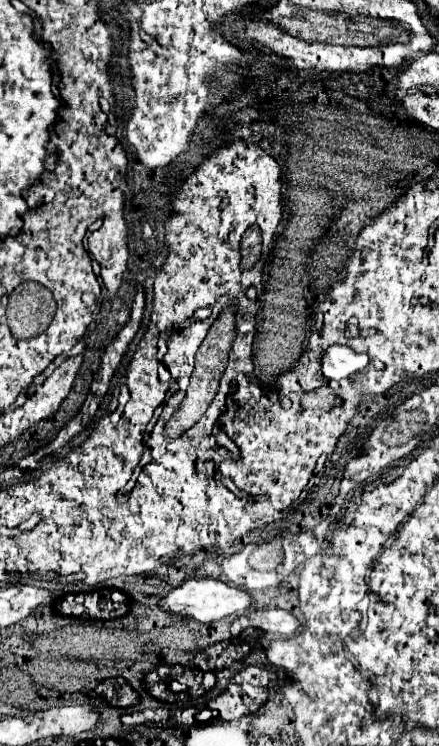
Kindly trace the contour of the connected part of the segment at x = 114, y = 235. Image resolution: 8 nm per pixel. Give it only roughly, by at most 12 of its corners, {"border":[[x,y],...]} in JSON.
{"border":[[106,215],[88,235],[88,253],[100,263],[108,297],[126,271],[124,217]]}

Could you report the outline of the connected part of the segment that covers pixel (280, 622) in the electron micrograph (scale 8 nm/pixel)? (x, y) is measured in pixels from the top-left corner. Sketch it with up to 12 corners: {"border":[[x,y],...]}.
{"border":[[262,609],[247,615],[265,633],[294,635],[298,619],[284,609]]}

